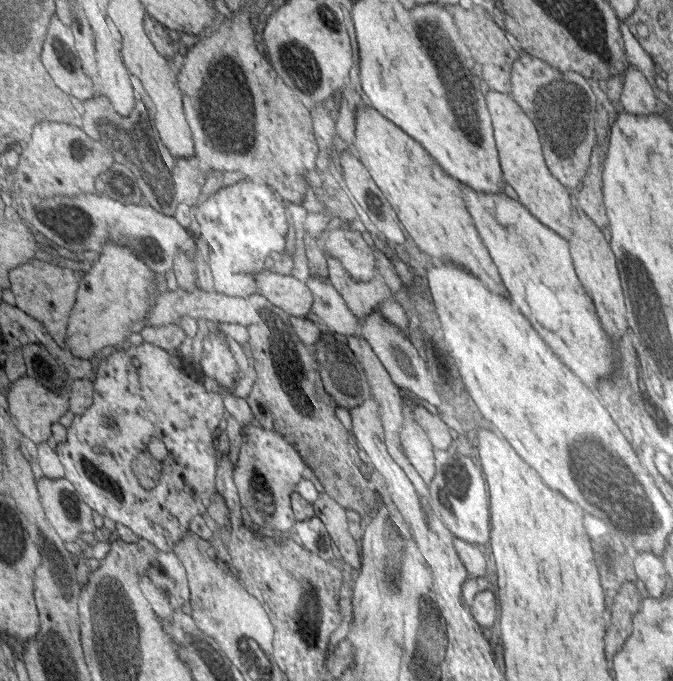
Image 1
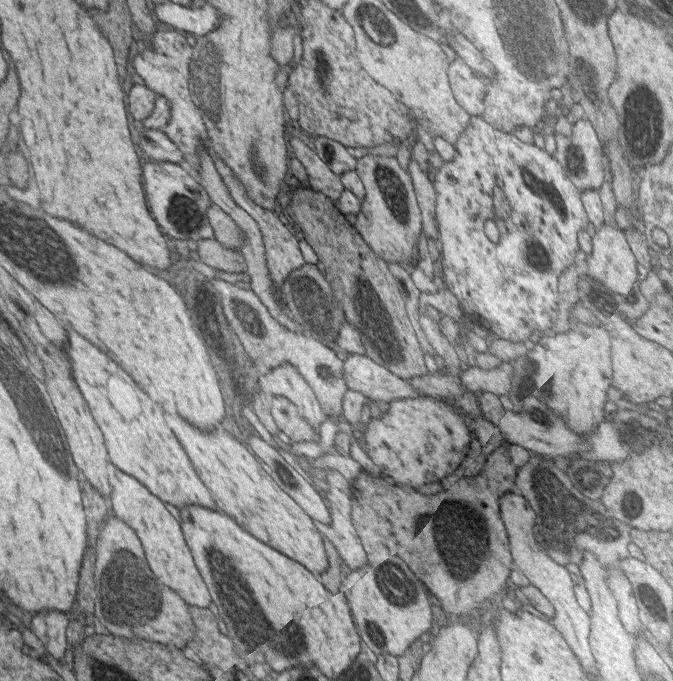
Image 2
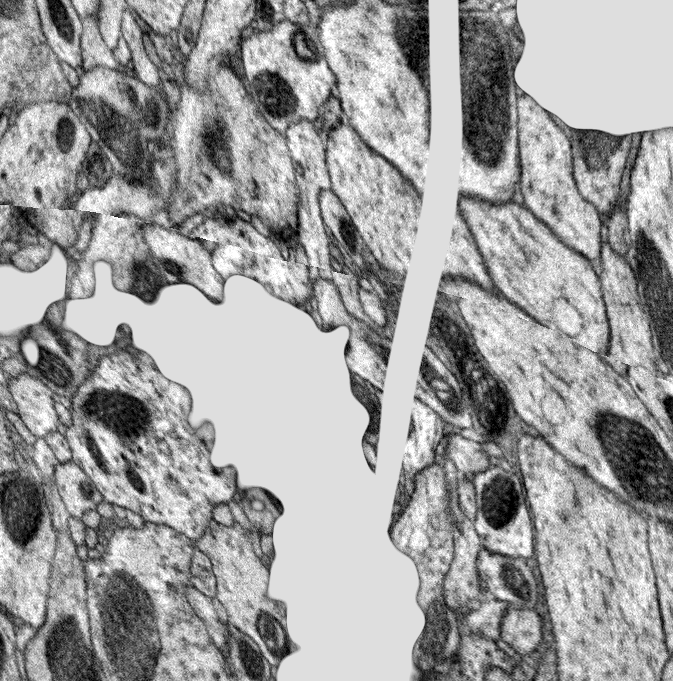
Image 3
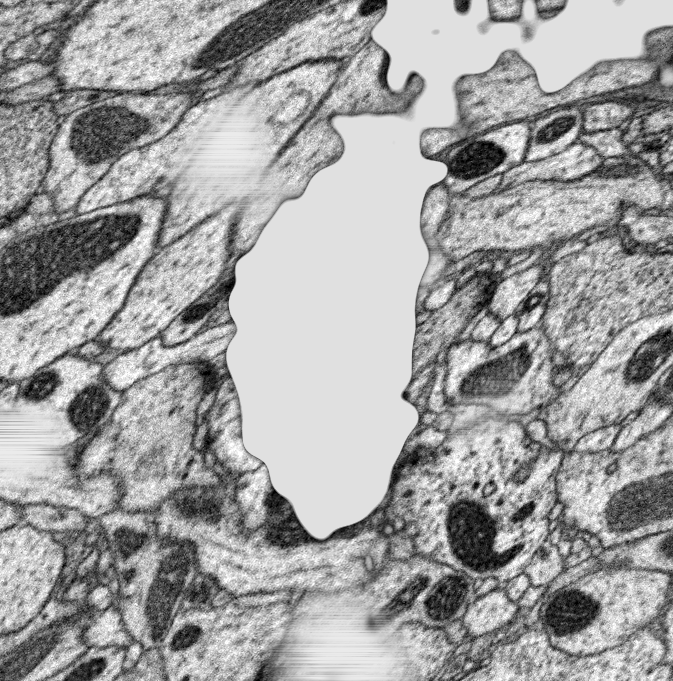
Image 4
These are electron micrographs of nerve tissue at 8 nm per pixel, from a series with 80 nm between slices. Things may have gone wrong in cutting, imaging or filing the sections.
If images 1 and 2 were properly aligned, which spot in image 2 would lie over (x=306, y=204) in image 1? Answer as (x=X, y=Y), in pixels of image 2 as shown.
(x=357, y=470)

